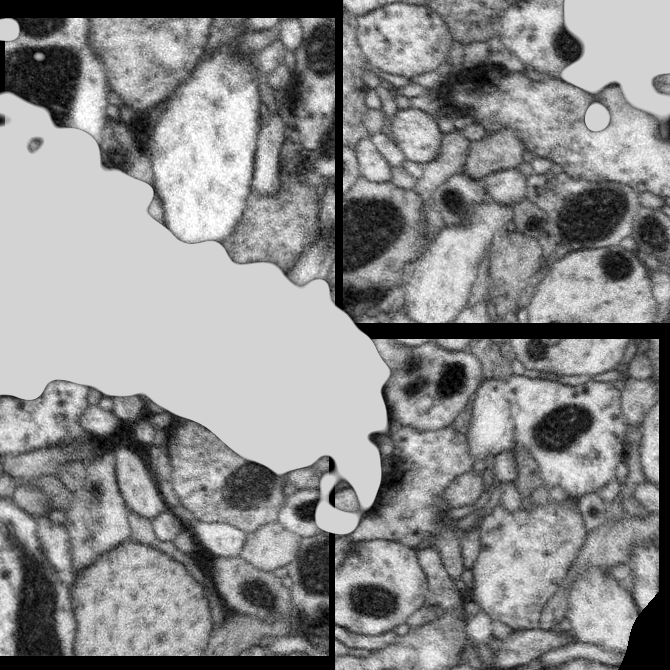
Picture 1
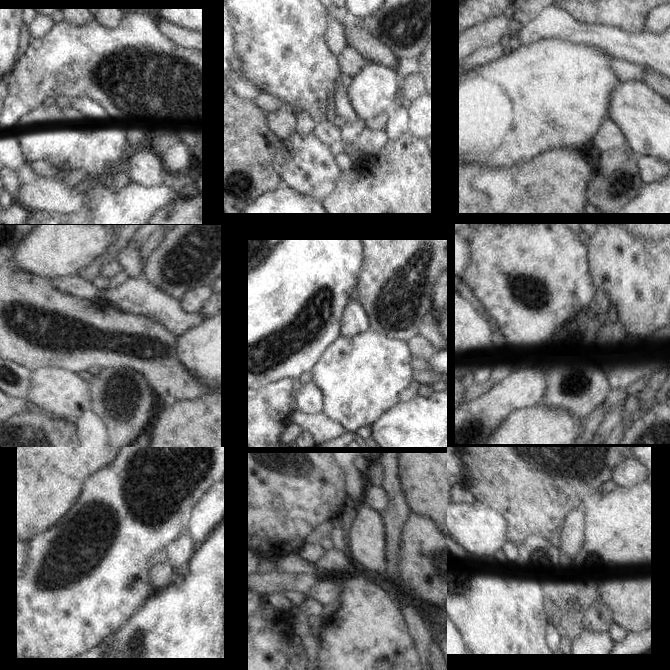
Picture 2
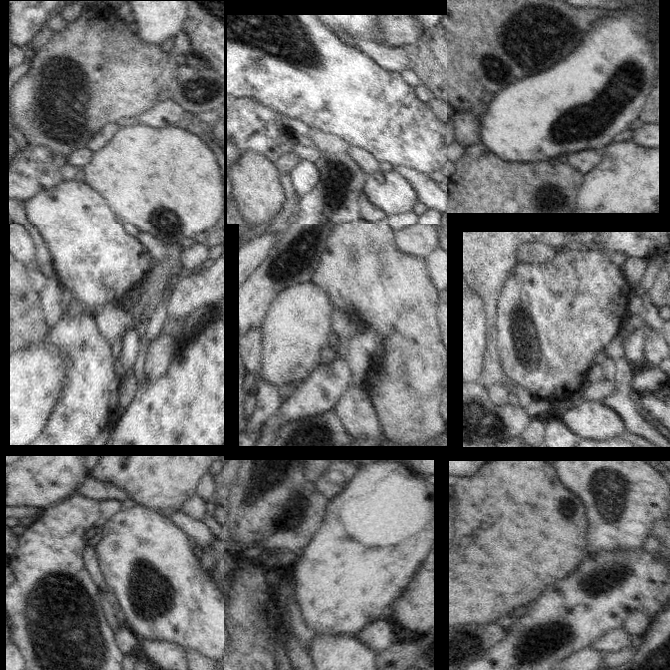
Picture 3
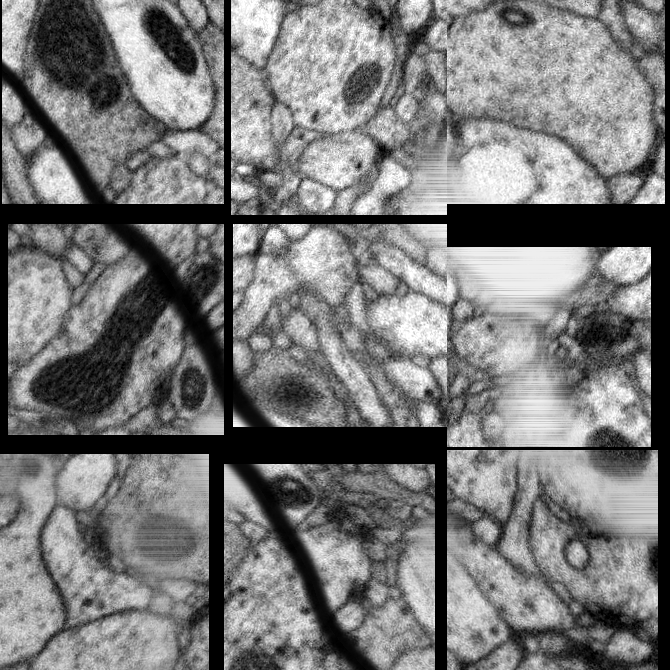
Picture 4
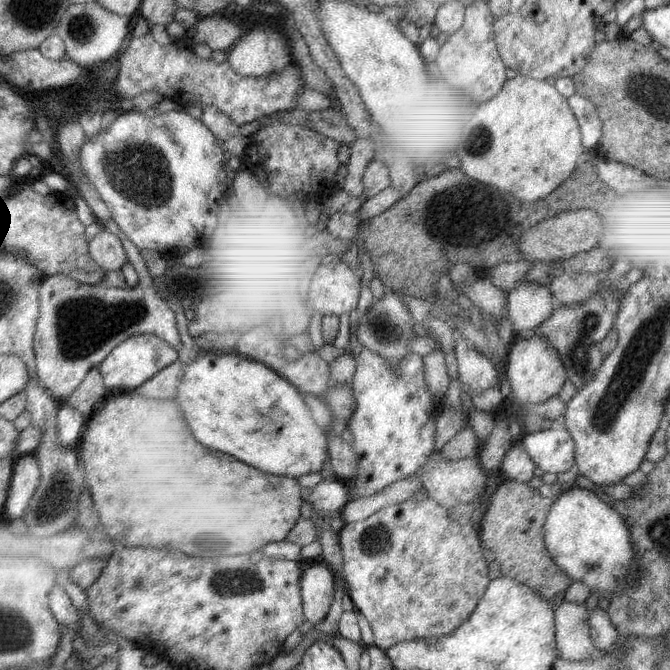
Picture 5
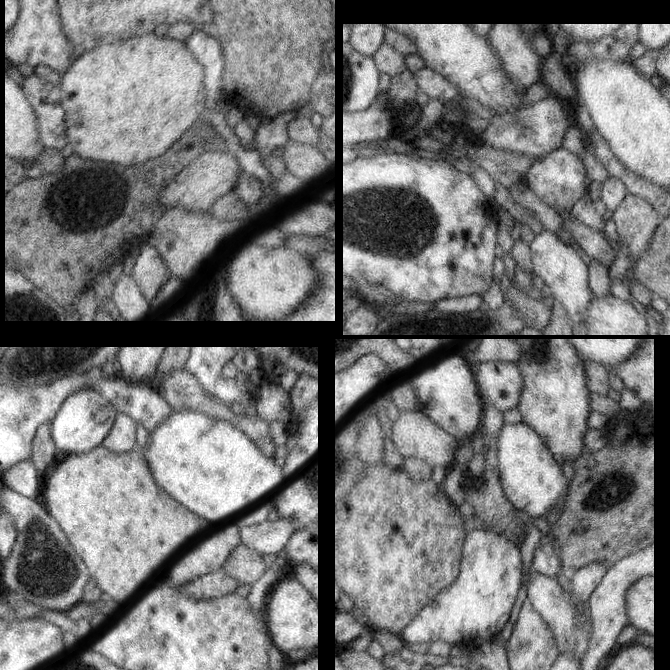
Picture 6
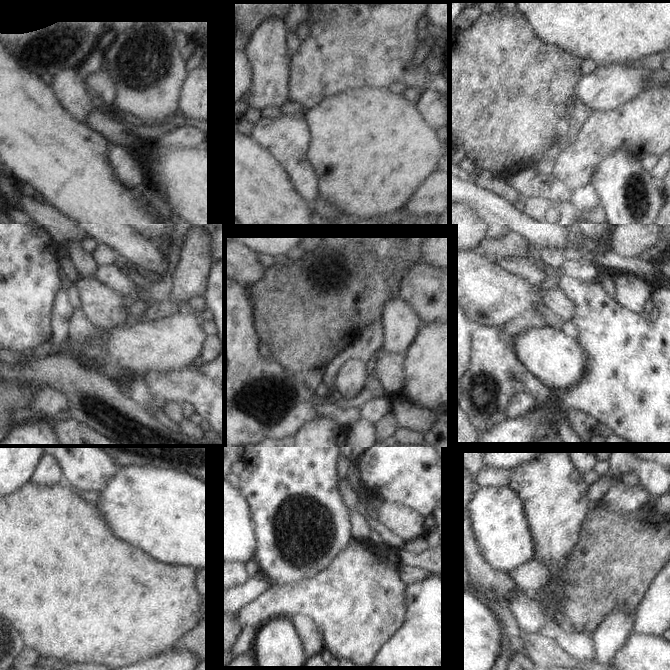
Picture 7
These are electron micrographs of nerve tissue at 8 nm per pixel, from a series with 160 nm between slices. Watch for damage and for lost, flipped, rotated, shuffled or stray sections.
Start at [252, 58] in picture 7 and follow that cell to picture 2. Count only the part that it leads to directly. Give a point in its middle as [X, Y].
[536, 278]

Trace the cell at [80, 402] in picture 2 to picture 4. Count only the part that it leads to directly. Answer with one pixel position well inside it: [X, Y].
[342, 159]

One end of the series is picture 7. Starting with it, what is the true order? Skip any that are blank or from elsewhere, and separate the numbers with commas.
7, 6, 5, 4, 3, 2, 1

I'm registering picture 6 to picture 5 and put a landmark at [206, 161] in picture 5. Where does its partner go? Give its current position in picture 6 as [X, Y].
[470, 204]

